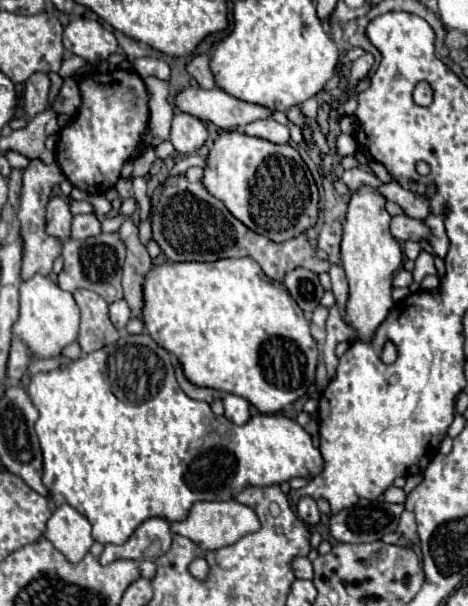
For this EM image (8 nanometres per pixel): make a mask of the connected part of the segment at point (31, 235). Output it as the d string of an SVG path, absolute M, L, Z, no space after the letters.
M31 159L27 169L23 171L23 191L21 191L21 211L19 211L19 221L21 221L21 237L23 237L23 269L21 269L21 279L27 281L33 275L49 275L53 269L55 257L61 253L61 243L55 237L49 237L45 233L45 205L51 197L53 187L63 181L65 175L57 165L47 165L41 159Z

